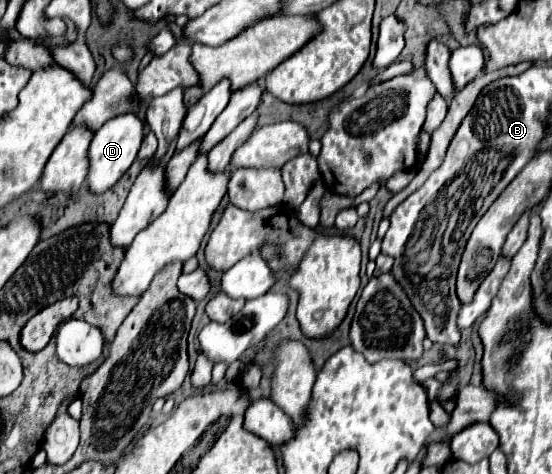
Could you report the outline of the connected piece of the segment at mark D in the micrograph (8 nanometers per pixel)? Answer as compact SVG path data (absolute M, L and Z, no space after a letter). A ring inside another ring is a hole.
M119 114L119 116L111 118L105 126L101 126L95 132L95 136L93 136L91 144L89 144L89 152L87 152L89 174L85 178L87 188L93 194L101 194L101 192L107 192L109 188L113 188L113 184L117 184L117 180L133 164L133 160L135 160L135 156L139 152L141 140L145 136L143 128L145 128L145 124L141 120L137 120L135 114Z

